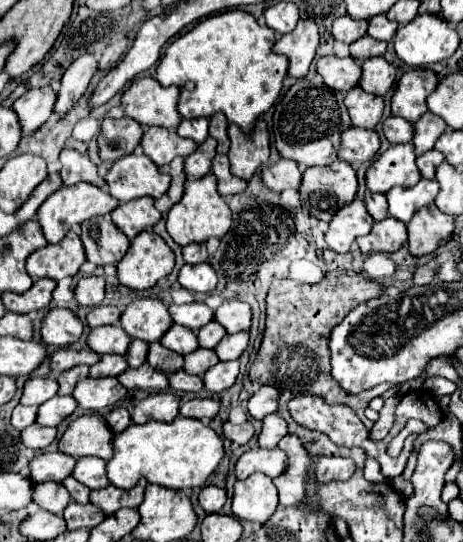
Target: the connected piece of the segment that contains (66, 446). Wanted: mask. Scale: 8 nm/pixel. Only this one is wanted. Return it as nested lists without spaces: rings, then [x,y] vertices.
[[[84,414],[70,422],[68,430],[62,434],[58,442],[60,450],[84,450],[94,454],[82,454],[82,452],[64,452],[72,458],[82,456],[96,456],[102,460],[112,458],[112,432],[106,426],[104,418],[100,414]]]

